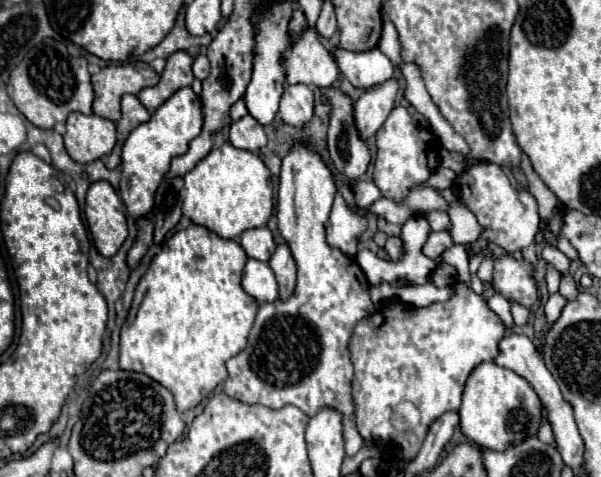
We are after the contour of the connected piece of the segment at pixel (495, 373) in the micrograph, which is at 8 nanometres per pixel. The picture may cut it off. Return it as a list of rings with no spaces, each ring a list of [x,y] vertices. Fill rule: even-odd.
[[[480,363],[468,377],[462,405],[460,405],[460,429],[462,433],[480,445],[482,449],[504,451],[510,445],[518,445],[524,439],[538,433],[542,425],[542,401],[524,381],[524,377],[516,375],[506,367],[498,367],[496,363]]]

